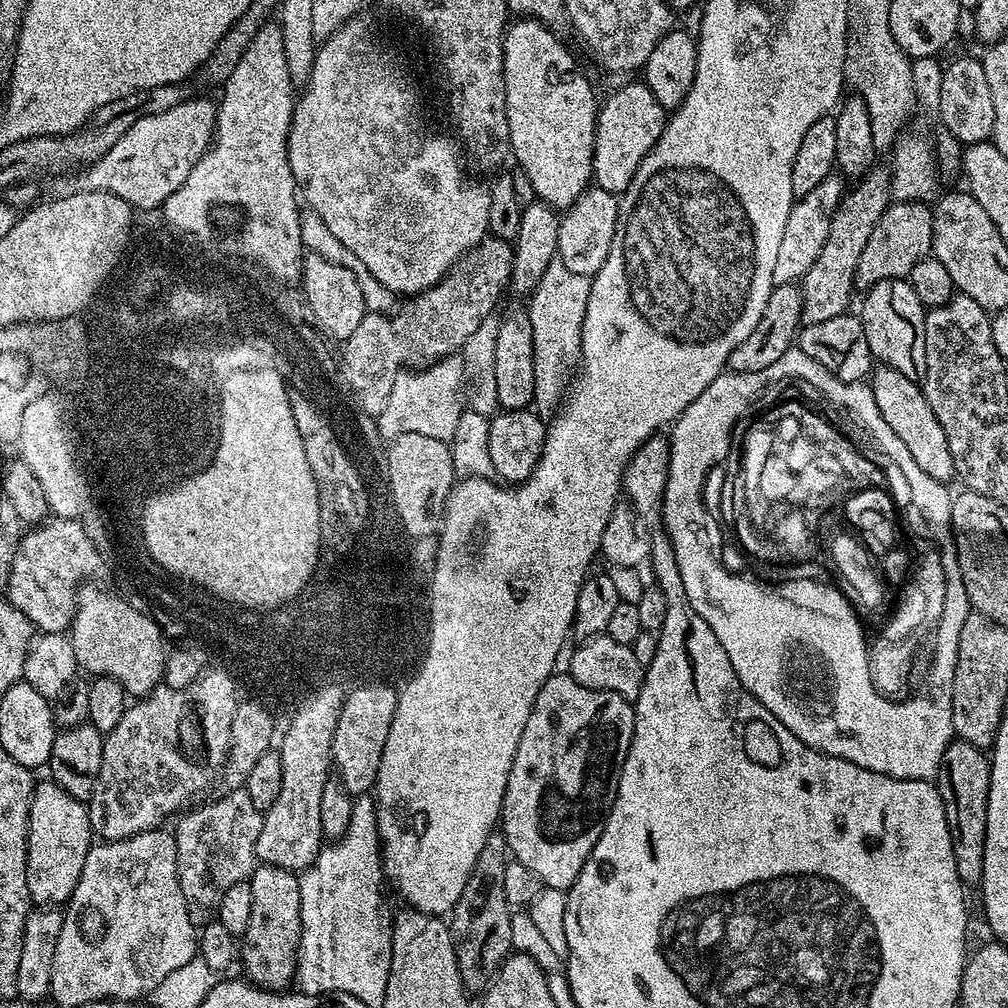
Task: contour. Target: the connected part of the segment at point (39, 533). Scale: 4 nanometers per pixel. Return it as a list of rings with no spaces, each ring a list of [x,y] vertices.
[[[52,518],[25,532],[28,533],[22,538],[19,537],[16,545],[16,557],[10,570],[6,599],[9,604],[22,610],[22,614],[26,614],[26,618],[30,618],[33,629],[39,630],[41,633],[67,633],[71,629],[72,619],[76,613],[77,591],[85,583],[86,578],[92,578],[92,575],[99,570],[102,555],[76,520]]]

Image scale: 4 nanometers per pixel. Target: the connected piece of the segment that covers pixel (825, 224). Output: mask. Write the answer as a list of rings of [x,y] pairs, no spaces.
[[[839,174],[828,176],[810,194],[799,197],[790,210],[790,218],[786,218],[786,230],[782,234],[782,242],[778,245],[778,258],[774,261],[773,285],[795,284],[804,279],[804,275],[814,266],[814,258],[822,254],[822,246],[826,246],[826,238],[830,234],[830,222],[845,195],[845,177]]]

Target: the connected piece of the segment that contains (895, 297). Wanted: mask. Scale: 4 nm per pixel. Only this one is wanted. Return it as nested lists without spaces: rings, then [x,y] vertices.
[[[907,279],[883,280],[867,289],[864,305],[858,309],[862,330],[866,330],[866,342],[870,342],[873,361],[906,374],[906,378],[923,381],[926,374],[926,330],[924,329],[925,307],[918,302],[918,294]]]

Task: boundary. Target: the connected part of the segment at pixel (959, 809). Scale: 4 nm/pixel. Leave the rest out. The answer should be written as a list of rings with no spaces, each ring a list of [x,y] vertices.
[[[956,738],[948,745],[940,763],[940,771],[934,783],[946,810],[946,822],[950,826],[950,842],[954,846],[954,866],[958,866],[958,878],[965,886],[979,885],[984,879],[984,851],[986,850],[986,814],[990,794],[990,770],[992,765],[985,749],[970,746],[970,742]]]

